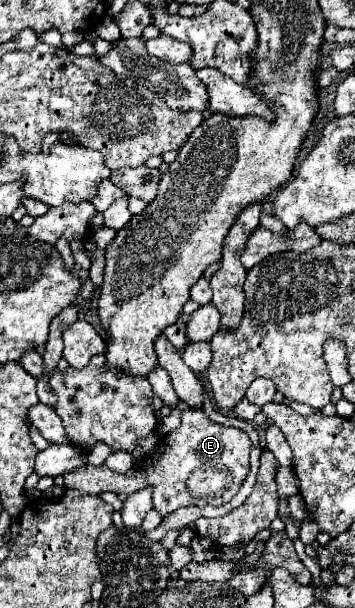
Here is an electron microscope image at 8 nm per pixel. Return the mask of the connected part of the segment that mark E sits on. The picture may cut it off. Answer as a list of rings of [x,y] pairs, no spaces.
[[[190,408],[182,414],[182,424],[160,440],[154,454],[150,454],[146,460],[132,466],[126,474],[118,474],[118,472],[110,470],[106,464],[102,464],[102,466],[84,464],[84,468],[78,468],[76,472],[64,474],[64,486],[74,488],[74,490],[82,490],[88,494],[102,494],[102,492],[132,494],[132,492],[138,492],[146,486],[152,486],[154,488],[154,510],[158,510],[160,516],[166,518],[182,506],[204,508],[204,506],[222,506],[222,504],[230,502],[250,472],[248,458],[250,458],[250,438],[244,430],[226,428],[222,424],[216,424],[206,416],[206,412],[202,408]]]

